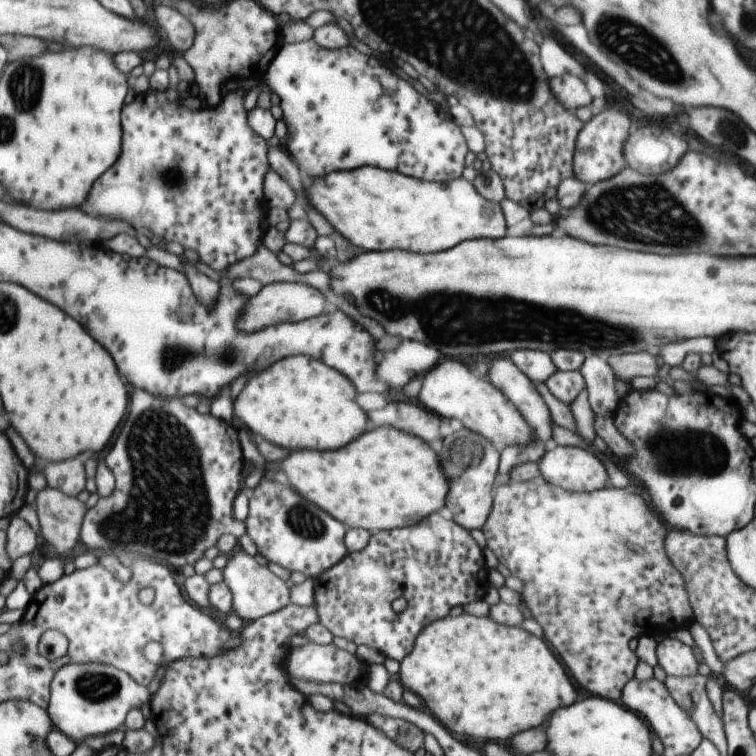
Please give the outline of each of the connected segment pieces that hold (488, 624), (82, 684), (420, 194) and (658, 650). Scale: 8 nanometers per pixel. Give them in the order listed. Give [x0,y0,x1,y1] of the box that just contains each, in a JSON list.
[[399,616,575,742],[48,662,151,742],[307,166,505,252],[654,637,700,677]]

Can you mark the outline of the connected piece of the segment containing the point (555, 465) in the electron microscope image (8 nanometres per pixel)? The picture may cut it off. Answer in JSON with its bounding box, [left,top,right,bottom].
[535,445,609,492]

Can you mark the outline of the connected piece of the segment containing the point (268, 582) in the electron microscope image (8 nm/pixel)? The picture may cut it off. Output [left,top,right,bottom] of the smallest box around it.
[221,548,291,622]

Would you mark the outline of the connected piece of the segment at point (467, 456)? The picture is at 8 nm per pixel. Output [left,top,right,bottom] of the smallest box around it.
[437,429,500,531]

